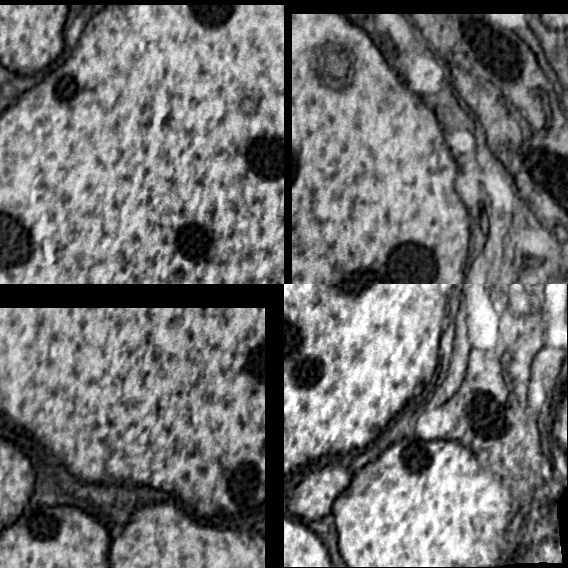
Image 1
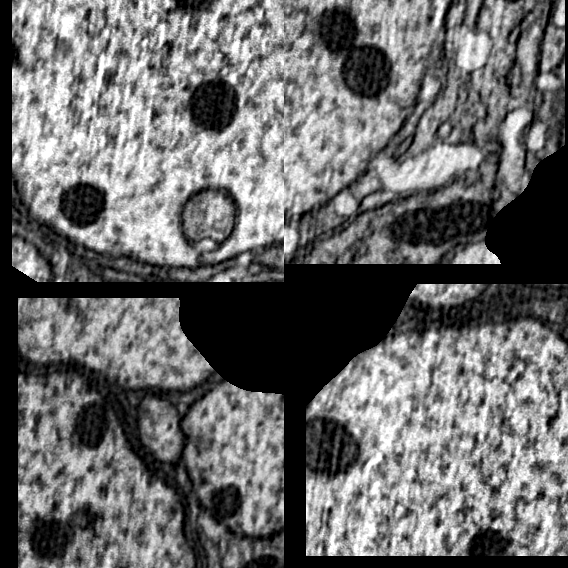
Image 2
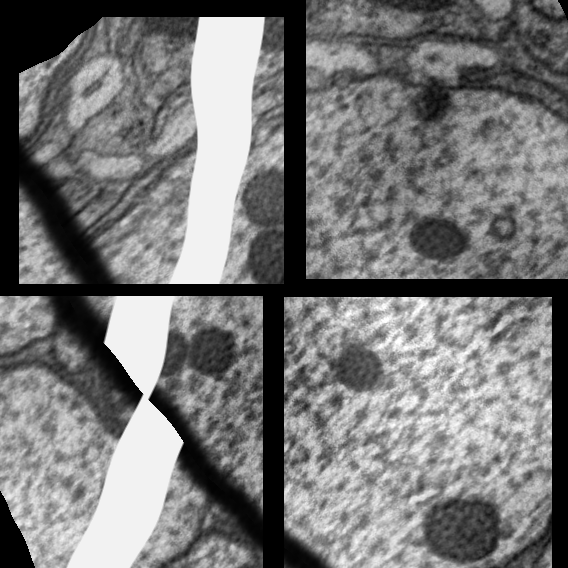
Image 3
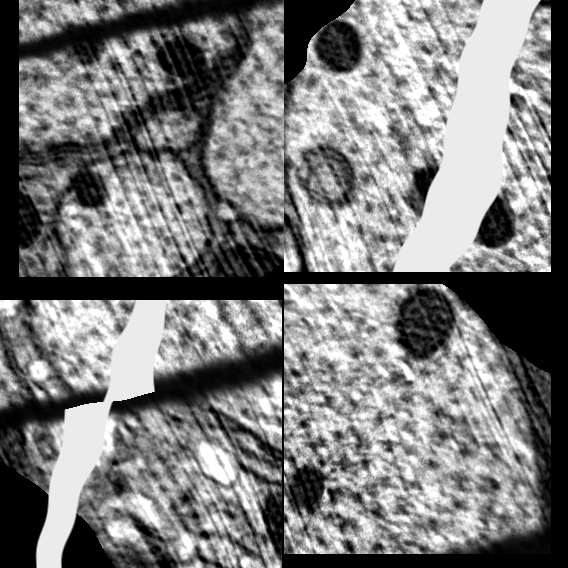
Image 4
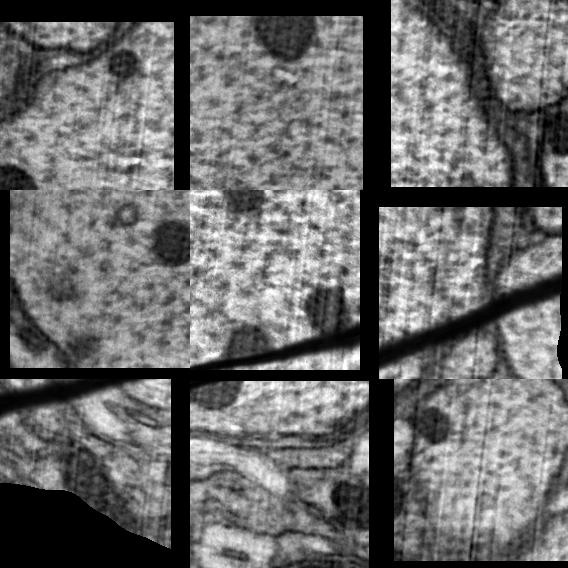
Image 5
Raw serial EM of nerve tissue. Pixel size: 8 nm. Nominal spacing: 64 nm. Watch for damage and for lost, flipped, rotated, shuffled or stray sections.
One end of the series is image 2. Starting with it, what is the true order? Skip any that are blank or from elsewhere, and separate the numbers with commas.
2, 4, 1, 5, 3

